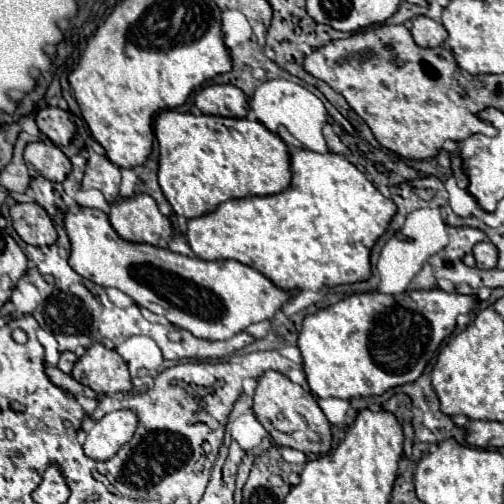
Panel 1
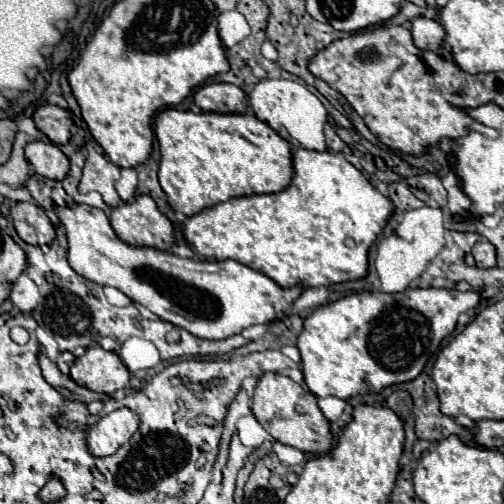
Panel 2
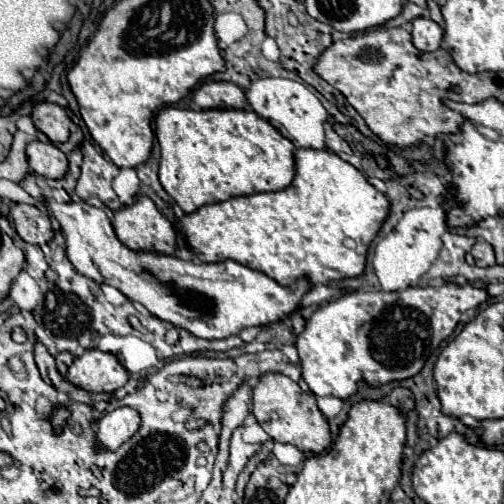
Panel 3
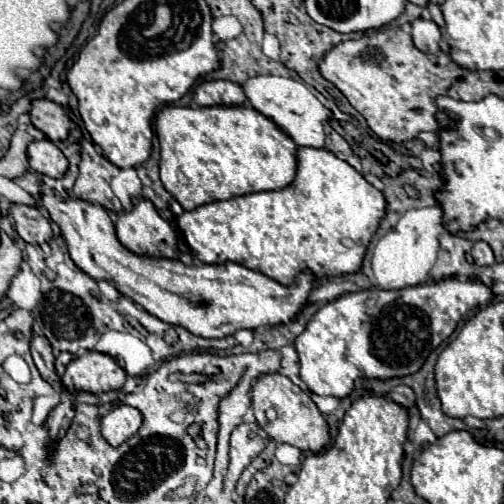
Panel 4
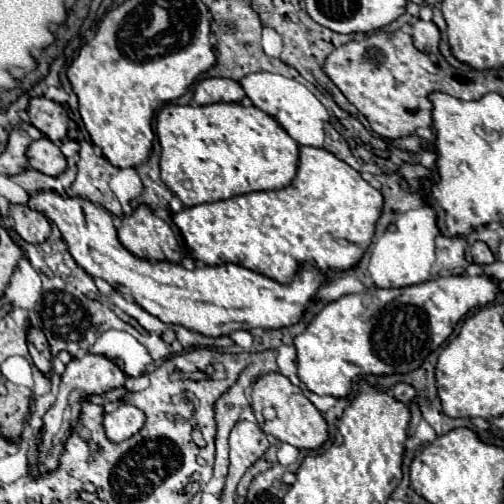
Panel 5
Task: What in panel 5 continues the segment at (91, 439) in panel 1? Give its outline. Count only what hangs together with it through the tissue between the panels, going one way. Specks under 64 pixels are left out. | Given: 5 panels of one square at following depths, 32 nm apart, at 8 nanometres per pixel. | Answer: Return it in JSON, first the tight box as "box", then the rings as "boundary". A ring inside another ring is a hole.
{"box":[104,402,144,444],"boundary":[[[122,402],[114,412],[104,416],[104,432],[106,438],[114,444],[120,444],[134,436],[144,426],[144,412],[136,406]]]}

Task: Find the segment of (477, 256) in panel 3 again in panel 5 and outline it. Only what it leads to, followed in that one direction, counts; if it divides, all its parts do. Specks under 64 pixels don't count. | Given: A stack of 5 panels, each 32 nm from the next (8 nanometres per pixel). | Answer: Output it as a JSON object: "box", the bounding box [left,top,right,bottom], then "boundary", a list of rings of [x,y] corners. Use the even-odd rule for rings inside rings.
{"box":[470,242,496,264],"boundary":[[[474,242],[472,248],[470,248],[470,254],[472,254],[476,264],[492,264],[496,260],[494,254],[490,252],[490,248],[484,242]]]}

